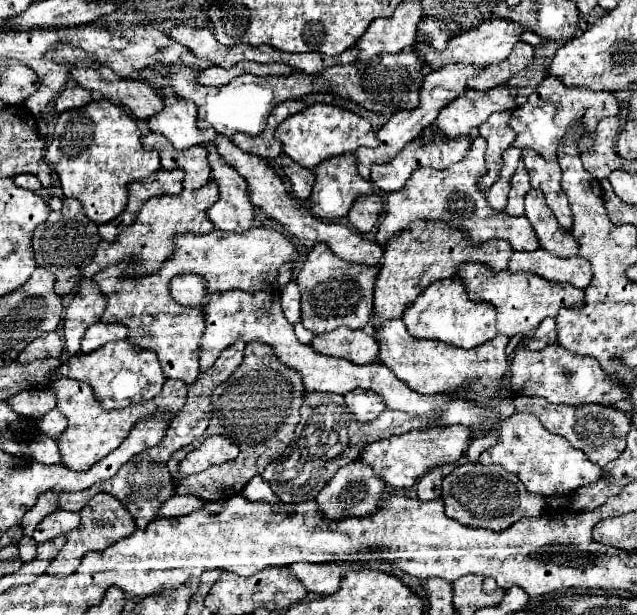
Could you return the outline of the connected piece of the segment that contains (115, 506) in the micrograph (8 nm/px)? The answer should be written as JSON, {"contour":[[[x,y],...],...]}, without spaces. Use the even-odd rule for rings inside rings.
{"contour":[[[97,493],[81,511],[81,523],[77,529],[73,529],[67,537],[65,537],[65,545],[63,549],[57,553],[57,557],[51,561],[51,565],[47,567],[47,575],[55,575],[55,577],[65,577],[69,573],[75,573],[77,565],[81,563],[81,557],[89,551],[101,551],[107,549],[109,545],[117,543],[123,537],[129,537],[135,533],[135,521],[129,515],[129,511],[121,505],[121,501],[117,501],[113,495],[109,493]]]}

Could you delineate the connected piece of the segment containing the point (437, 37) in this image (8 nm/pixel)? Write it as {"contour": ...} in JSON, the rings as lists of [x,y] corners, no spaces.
{"contour":[[[423,17],[419,23],[417,23],[417,33],[421,35],[417,39],[435,47],[437,51],[445,49],[445,45],[457,35],[457,33],[463,33],[463,25],[453,25],[453,23],[445,23],[441,19],[435,19],[435,17]]]}

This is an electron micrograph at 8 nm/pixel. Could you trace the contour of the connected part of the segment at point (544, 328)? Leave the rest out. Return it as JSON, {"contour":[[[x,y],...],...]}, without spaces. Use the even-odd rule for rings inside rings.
{"contour":[[[549,317],[549,319],[545,319],[539,327],[537,327],[537,331],[535,331],[535,335],[529,339],[529,343],[527,343],[527,347],[531,349],[531,351],[541,351],[541,349],[545,349],[547,345],[551,345],[551,343],[557,343],[557,331],[555,331],[555,317]]]}

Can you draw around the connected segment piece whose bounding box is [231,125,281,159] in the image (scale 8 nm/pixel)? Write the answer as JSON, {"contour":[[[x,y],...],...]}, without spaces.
{"contour":[[[267,125],[267,129],[261,135],[249,137],[245,133],[237,133],[231,137],[231,141],[245,153],[253,153],[265,159],[277,159],[281,155],[281,141],[273,137],[273,131],[275,131],[275,125]]]}

